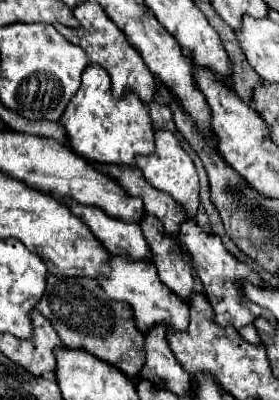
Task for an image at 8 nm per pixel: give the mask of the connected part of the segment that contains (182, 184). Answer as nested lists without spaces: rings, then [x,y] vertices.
[[[158,130],[156,132],[156,150],[154,150],[154,154],[138,156],[136,166],[142,170],[142,174],[144,174],[144,178],[150,186],[154,186],[156,190],[168,192],[178,204],[182,204],[188,218],[196,216],[198,206],[200,206],[200,200],[198,200],[198,174],[196,174],[196,168],[194,168],[190,156],[184,152],[184,148],[180,146],[180,142],[176,140],[176,136],[172,132]]]

